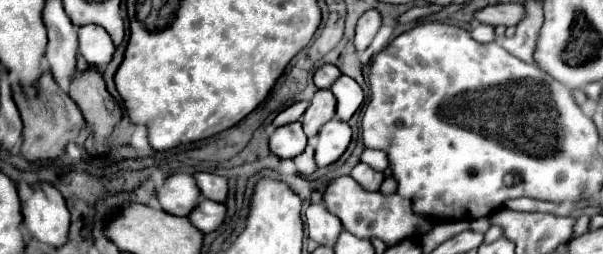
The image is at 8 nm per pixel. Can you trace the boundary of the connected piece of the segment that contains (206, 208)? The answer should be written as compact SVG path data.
M201 199L201 203L197 203L197 207L193 207L193 211L189 213L187 219L201 233L211 233L225 219L225 205L223 203L213 203L209 199Z

